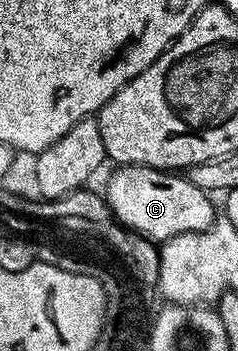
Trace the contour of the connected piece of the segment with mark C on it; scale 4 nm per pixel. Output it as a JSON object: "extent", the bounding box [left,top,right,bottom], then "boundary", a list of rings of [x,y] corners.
{"extent":[103,164,214,242],"boundary":[[[127,164],[112,169],[109,185],[103,188],[103,195],[109,202],[109,209],[113,211],[116,223],[126,224],[124,227],[138,236],[148,236],[154,242],[173,240],[176,236],[184,237],[194,232],[208,232],[214,227],[213,204],[210,193],[199,190],[184,175],[173,170],[147,168],[143,164]]]}

